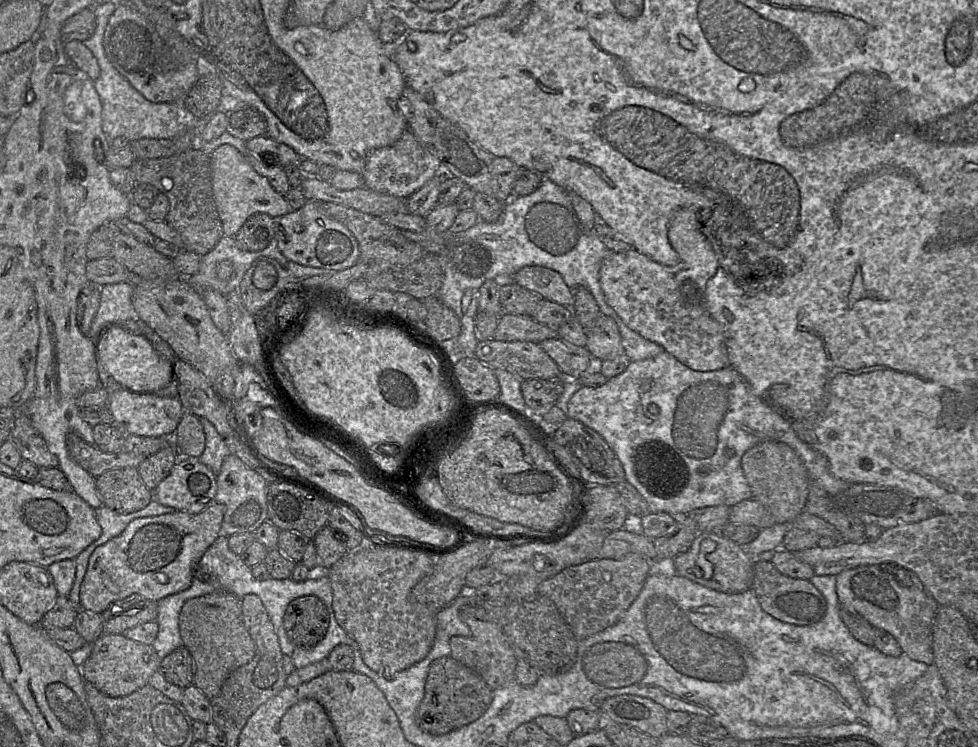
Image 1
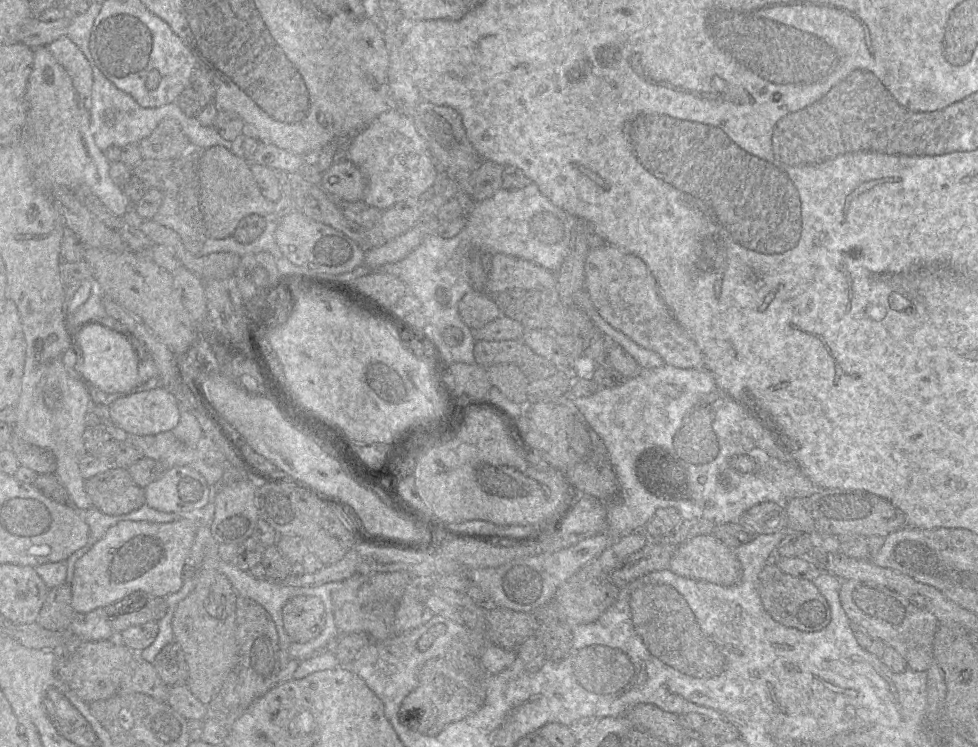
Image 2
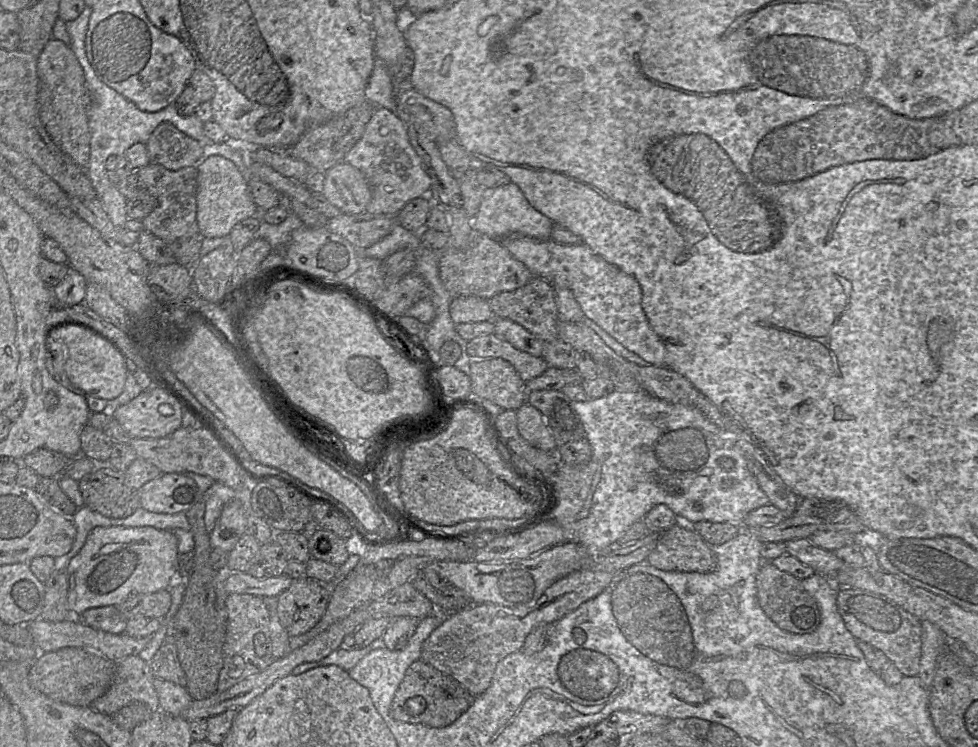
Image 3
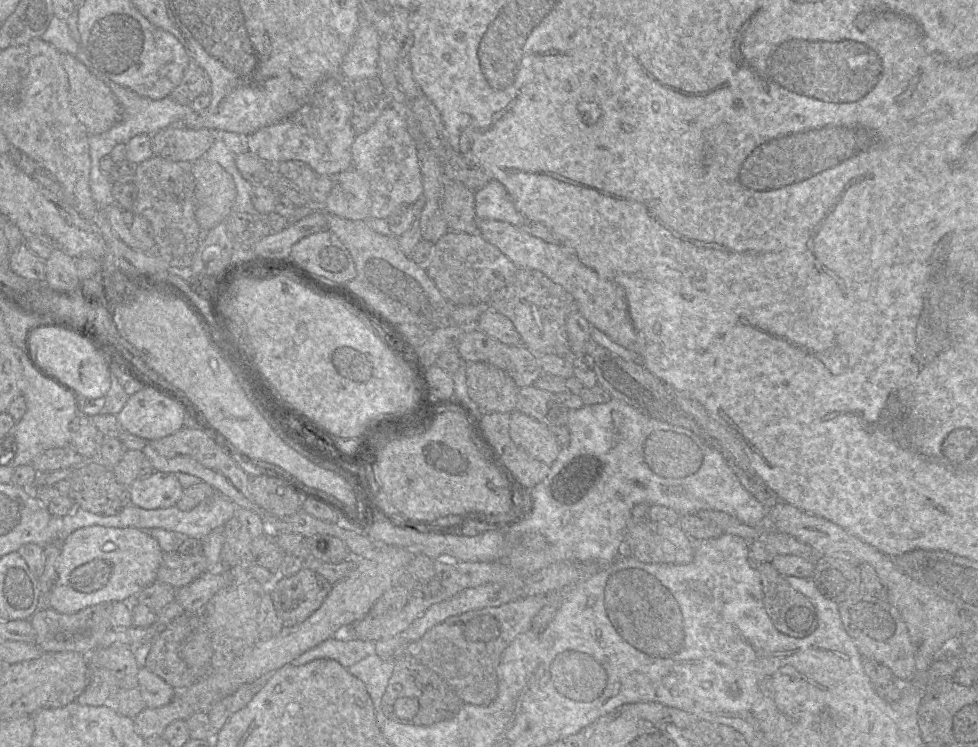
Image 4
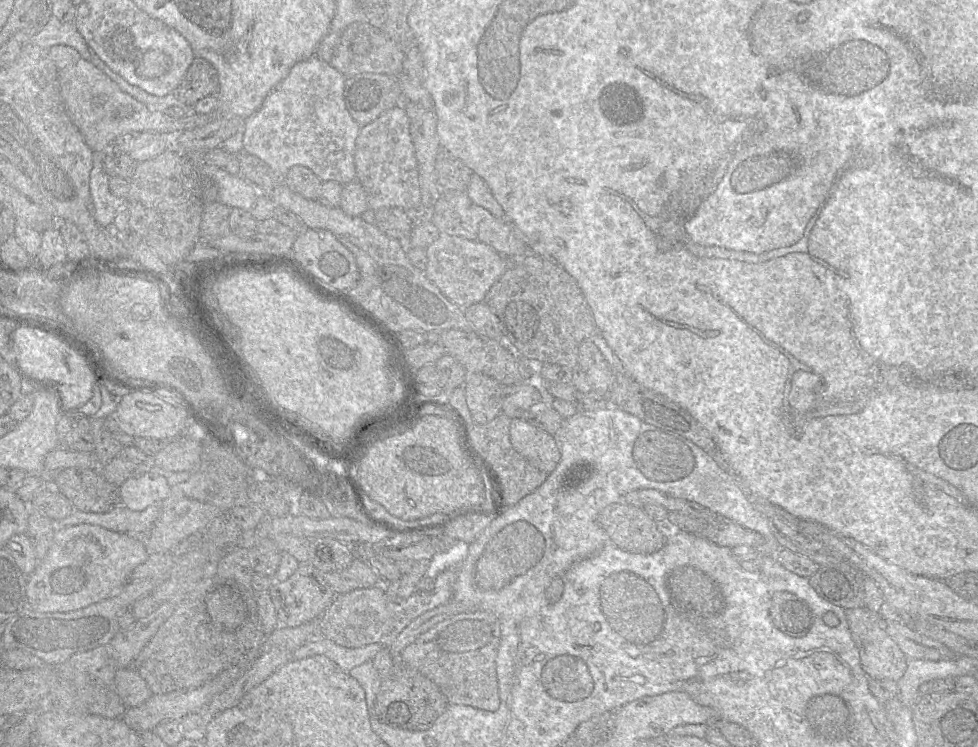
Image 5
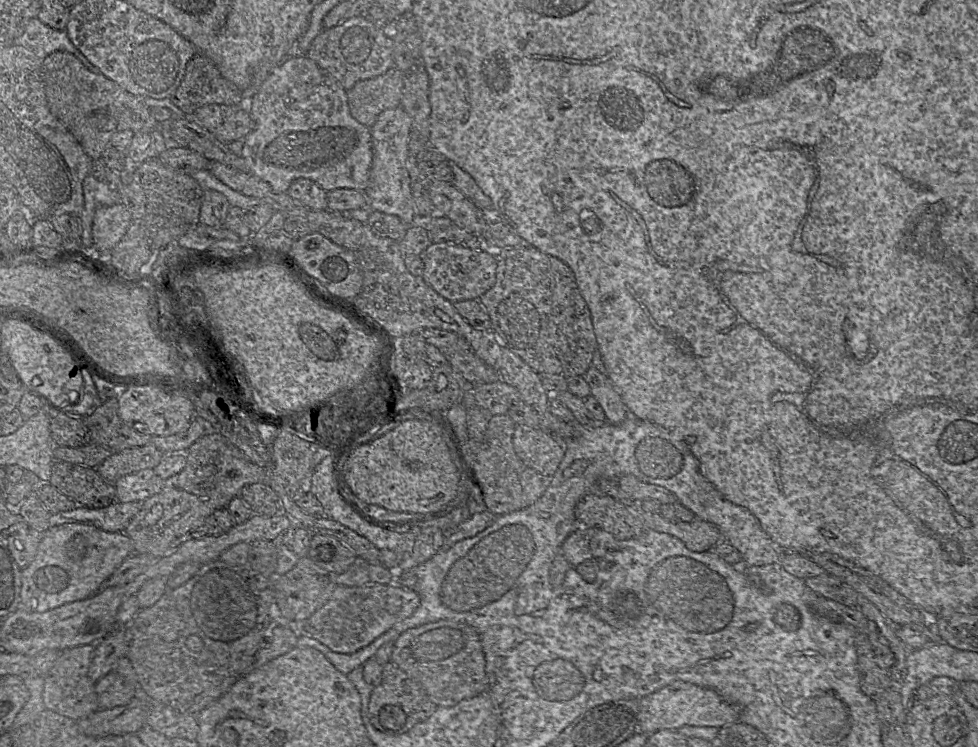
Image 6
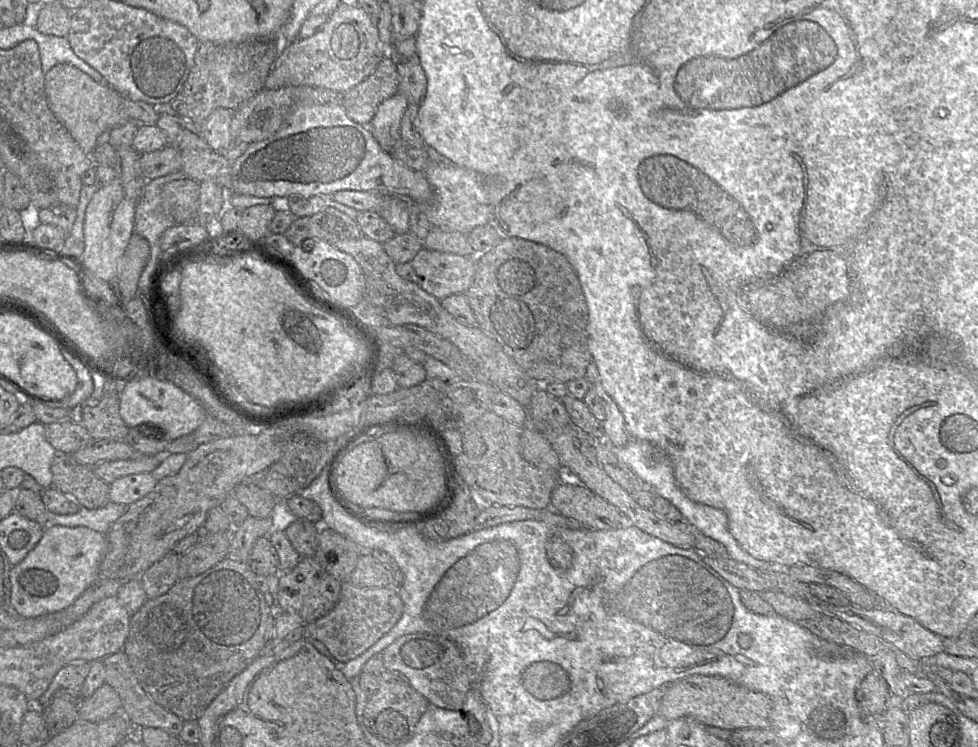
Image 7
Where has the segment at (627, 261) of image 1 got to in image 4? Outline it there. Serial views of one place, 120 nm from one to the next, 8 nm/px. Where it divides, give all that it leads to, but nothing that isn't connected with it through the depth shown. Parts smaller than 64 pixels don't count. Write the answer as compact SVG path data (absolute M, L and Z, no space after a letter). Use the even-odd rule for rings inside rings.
M477 216L476 224L482 237L496 246L518 268L538 270L562 286L573 296L576 308L592 326L605 333L613 342L637 353L639 357L639 335L629 315L625 292L620 286L585 266L572 250L534 237L523 227L515 227L506 221L481 220Z

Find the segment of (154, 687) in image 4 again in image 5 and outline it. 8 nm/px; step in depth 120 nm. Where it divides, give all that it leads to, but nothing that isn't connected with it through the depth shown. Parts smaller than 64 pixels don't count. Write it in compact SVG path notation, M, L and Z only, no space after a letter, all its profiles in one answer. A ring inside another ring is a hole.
M131 667L116 671L115 689L127 708L142 705L153 695L145 680Z

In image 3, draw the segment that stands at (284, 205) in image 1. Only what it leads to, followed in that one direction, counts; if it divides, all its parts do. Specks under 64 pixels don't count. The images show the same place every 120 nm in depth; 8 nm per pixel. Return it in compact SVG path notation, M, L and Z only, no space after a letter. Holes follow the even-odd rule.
M219 155L201 156L194 166L198 171L196 219L204 237L228 236L238 222L258 215L259 209L253 201L251 189L232 161Z

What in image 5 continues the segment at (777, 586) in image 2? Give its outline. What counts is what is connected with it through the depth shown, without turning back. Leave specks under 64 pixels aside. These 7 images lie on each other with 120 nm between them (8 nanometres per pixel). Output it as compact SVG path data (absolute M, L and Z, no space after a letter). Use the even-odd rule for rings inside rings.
M779 591L771 600L771 619L785 634L801 637L813 627L815 615L806 601L793 593Z

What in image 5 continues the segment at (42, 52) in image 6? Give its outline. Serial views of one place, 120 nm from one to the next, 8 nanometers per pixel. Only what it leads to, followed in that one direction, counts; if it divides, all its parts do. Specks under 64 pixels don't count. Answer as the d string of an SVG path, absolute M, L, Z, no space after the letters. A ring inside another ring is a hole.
M52 16L45 27L30 38L29 43L46 50L55 45L70 46L95 66L92 62L92 51L78 33L74 22L61 23L55 16Z

